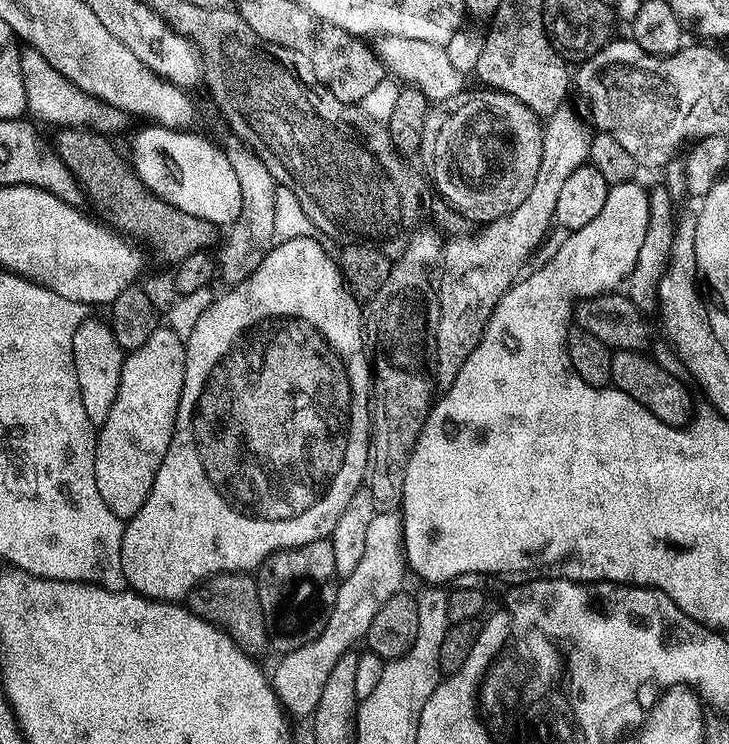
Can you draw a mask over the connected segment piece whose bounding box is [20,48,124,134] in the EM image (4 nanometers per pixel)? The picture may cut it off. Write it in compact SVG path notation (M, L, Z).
M23 49L20 65L22 66L23 85L26 89L26 110L33 119L42 120L56 128L86 128L97 134L113 134L112 132L121 126L124 120L122 112L74 87L60 71L54 70L36 49Z

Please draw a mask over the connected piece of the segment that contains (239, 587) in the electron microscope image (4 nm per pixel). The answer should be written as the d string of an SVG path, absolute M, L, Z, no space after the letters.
M219 572L217 576L206 577L188 593L186 607L195 616L222 629L244 652L257 654L268 644L268 627L258 598L258 586L247 572Z

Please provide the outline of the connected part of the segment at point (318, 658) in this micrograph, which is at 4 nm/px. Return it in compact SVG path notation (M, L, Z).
M377 512L370 518L364 553L358 567L339 581L334 606L328 611L328 621L326 626L322 626L322 634L318 634L314 642L306 642L306 646L298 650L283 653L274 674L271 673L272 688L287 713L295 712L305 718L313 715L338 658L352 652L355 644L367 637L370 622L374 622L374 614L382 610L382 605L394 593L405 587L404 572L406 576L403 519L394 512Z

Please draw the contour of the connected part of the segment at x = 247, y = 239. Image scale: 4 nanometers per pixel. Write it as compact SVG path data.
M243 150L233 157L234 174L238 174L238 186L242 186L242 210L238 218L227 225L228 237L219 245L218 276L225 280L228 286L240 284L266 258L266 254L274 246L274 200L277 183L272 179L270 170L251 151Z

